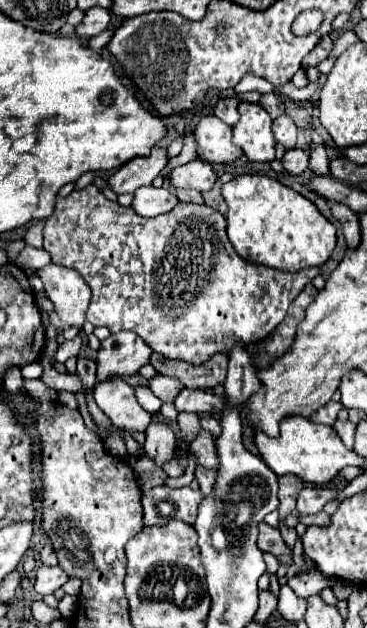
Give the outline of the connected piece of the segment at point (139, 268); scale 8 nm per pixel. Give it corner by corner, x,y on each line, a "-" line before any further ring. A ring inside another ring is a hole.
89,184
65,198
57,196
55,214
47,218
43,230
43,248
51,254
53,264
77,270
91,286
93,296
87,320
93,326
107,326
111,332
131,330
167,358
203,364
217,352
231,352
237,342
249,346
271,334
285,318
293,298
321,272
321,266
305,268
297,274
255,266
233,250
225,226
223,214
205,204
191,202
179,202
167,214
143,218
131,206
125,208
119,202
107,200
95,184

